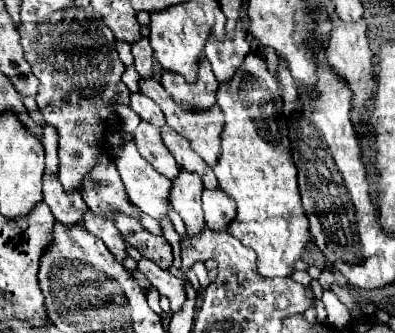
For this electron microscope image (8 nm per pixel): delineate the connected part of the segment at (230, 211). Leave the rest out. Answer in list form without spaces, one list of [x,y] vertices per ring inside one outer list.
[[[203,190],[203,212],[207,226],[215,232],[227,230],[227,224],[235,220],[235,202],[229,200],[225,192],[217,190]]]

